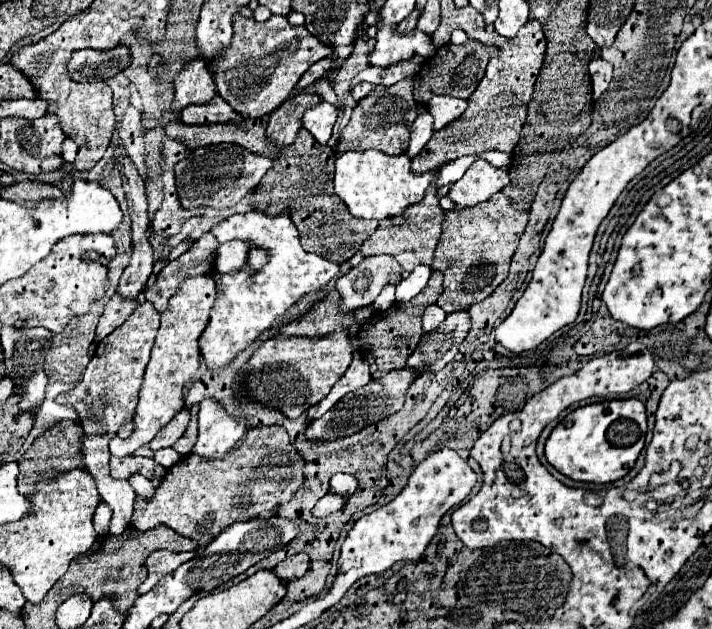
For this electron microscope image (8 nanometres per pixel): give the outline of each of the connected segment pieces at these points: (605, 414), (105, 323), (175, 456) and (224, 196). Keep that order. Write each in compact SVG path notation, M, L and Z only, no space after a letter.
M637 399L601 401L579 407L563 417L545 443L547 461L563 475L585 483L613 483L627 475L645 447L647 415Z
M115 293L109 299L109 303L105 305L105 311L103 311L101 319L99 319L95 341L105 339L115 327L119 327L133 313L135 307L137 307L137 299L127 299L127 297L121 297L121 295Z
M165 447L159 451L155 451L153 459L157 461L159 465L163 465L163 467L169 469L169 467L173 467L173 465L181 459L181 455L179 455L172 447Z
M233 143L199 147L175 165L179 201L183 209L195 209L201 205L209 205L215 209L233 207L247 191L259 185L261 177L267 173L269 167L271 167L271 159L253 155Z

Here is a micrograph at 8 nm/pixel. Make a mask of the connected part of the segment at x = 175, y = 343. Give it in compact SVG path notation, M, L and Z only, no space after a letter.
M207 275L187 279L181 285L181 289L171 297L167 309L161 313L161 327L155 337L151 361L145 369L143 385L139 391L137 413L133 417L135 431L127 441L123 439L109 441L111 455L117 455L117 457L131 455L141 445L147 445L157 435L157 431L165 427L173 419L173 415L185 407L183 389L185 389L185 383L191 381L199 369L199 361L201 361L199 337L203 329L207 327L213 301L215 301L215 281Z

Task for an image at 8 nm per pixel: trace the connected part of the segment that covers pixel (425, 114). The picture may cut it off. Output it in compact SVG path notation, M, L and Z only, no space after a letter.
M421 111L411 125L411 143L407 149L409 157L415 157L433 135L433 117L429 111Z

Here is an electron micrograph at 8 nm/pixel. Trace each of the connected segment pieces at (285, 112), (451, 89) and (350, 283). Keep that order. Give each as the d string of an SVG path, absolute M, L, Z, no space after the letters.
M299 93L285 99L273 113L267 125L267 137L279 143L281 147L293 143L297 131L301 129L301 115L307 107L315 105L321 97L315 93Z
M473 39L463 45L449 43L439 47L433 57L425 59L421 71L415 75L415 101L427 105L435 95L453 95L459 99L469 99L471 93L477 89L477 83L481 81L485 67L493 55L497 55L497 47L493 47L491 51L491 47Z
M389 255L365 257L359 265L337 279L335 289L341 293L341 309L359 309L375 301L379 291L401 275L401 265Z

